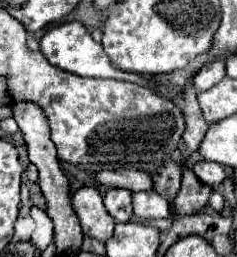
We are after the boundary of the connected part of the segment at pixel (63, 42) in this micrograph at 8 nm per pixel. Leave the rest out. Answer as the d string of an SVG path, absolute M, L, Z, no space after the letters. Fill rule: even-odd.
M72 21L72 23L62 23L62 25L56 25L52 29L48 29L44 33L44 37L40 39L40 49L44 53L44 57L58 69L62 71L68 71L68 73L74 73L74 75L82 75L82 77L96 77L96 79L102 79L102 77L112 77L112 79L126 79L126 81L134 81L136 75L132 73L124 73L120 69L116 69L110 59L106 57L104 49L100 43L96 43L88 29L78 23L78 21Z

